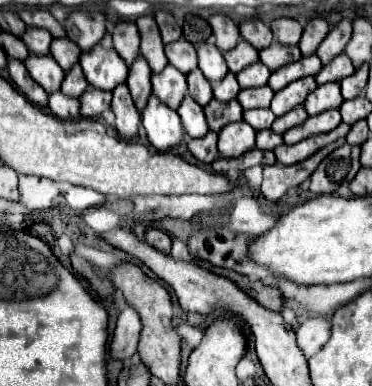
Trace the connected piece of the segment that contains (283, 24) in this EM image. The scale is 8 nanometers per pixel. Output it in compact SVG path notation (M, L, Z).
M275 19L271 23L271 31L273 31L273 37L283 43L283 45L297 45L299 39L301 39L301 33L303 33L303 27L295 21L295 19Z

